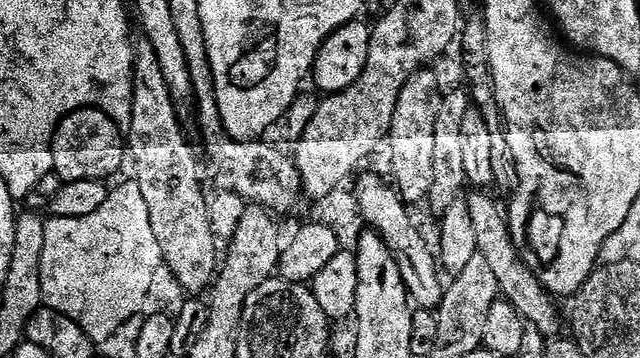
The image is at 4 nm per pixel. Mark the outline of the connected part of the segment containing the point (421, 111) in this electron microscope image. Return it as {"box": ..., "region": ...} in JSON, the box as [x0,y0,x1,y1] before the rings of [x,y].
{"box":[389,70,444,206],"region":[[[420,70],[403,87],[397,110],[391,123],[389,145],[395,155],[397,191],[408,205],[414,206],[428,199],[433,186],[433,154],[437,143],[437,122],[443,106],[444,89],[439,89],[435,70]]]}

